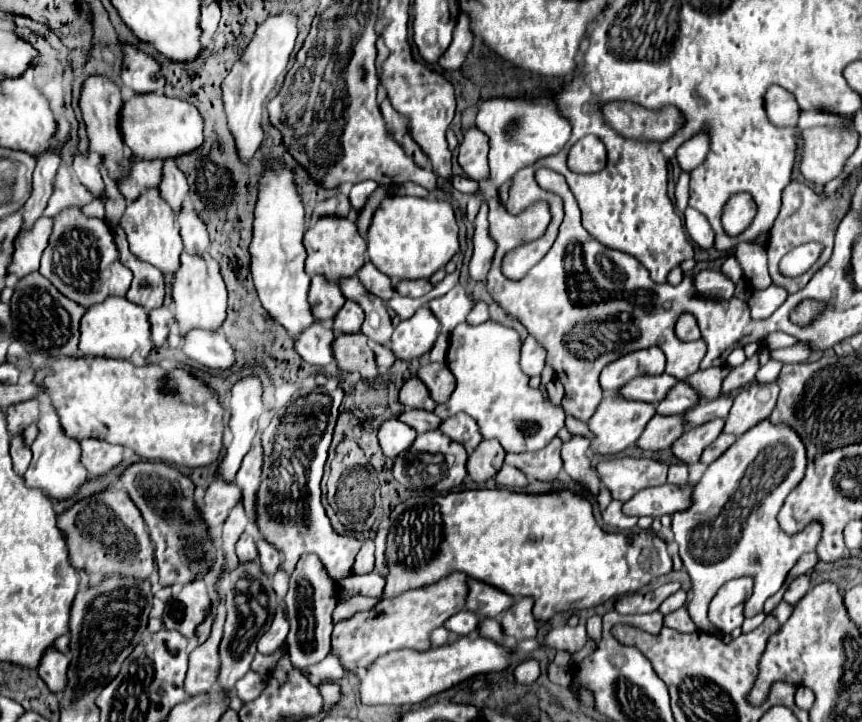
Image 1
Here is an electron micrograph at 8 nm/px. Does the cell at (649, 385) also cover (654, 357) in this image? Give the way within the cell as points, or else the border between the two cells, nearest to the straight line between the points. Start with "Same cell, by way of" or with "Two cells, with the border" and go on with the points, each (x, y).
Two cells, with the border (616, 392), (617, 389), (623, 388), (628, 382), (631, 382), (632, 380), (640, 379), (644, 376), (659, 376), (660, 374), (665, 373)

